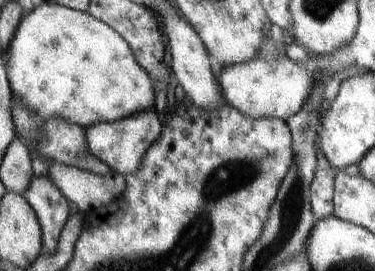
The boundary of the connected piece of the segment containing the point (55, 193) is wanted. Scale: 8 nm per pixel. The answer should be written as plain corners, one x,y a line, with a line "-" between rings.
47,174
31,176
22,196
38,217
42,229
43,252
54,252
61,239
61,230
69,217
70,208
66,197
55,184
52,184

